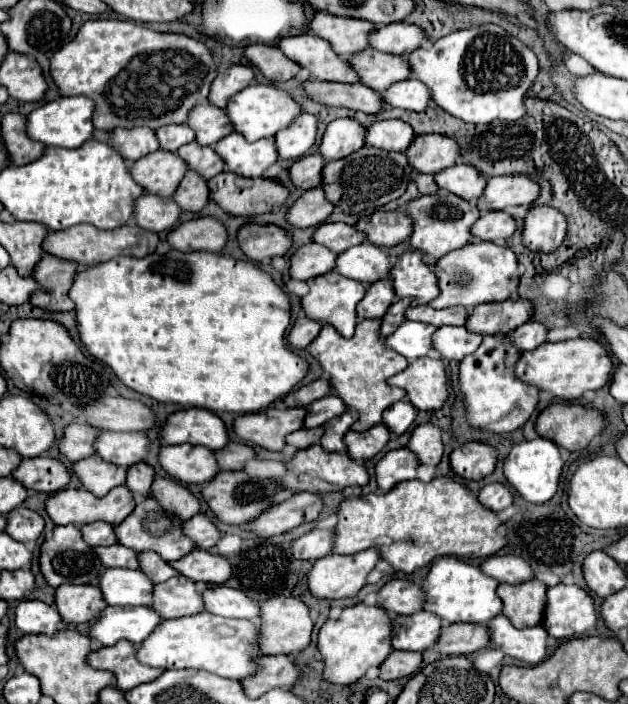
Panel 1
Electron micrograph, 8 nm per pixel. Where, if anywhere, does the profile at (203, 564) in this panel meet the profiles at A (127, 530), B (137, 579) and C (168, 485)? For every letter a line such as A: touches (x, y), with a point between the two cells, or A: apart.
A: touches (184, 556)
B: apart
C: apart

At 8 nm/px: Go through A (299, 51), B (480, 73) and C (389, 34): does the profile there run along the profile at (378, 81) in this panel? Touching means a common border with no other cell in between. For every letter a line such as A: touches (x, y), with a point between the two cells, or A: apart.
A: touches (355, 70)
B: touches (410, 66)
C: touches (387, 52)

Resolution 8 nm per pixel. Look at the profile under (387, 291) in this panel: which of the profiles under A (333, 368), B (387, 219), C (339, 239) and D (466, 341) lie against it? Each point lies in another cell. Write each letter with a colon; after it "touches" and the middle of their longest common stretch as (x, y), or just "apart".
A: touches (369, 318)
B: apart
C: apart
D: apart

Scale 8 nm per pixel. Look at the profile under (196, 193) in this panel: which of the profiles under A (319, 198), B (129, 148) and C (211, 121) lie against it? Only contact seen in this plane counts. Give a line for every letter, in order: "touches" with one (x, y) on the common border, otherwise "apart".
A: apart
B: apart
C: apart

